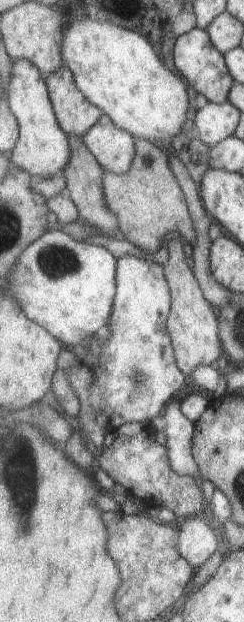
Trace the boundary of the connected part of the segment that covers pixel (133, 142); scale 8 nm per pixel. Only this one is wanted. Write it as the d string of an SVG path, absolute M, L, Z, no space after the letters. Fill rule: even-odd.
M105 113L85 139L106 168L127 173L133 167L138 152L138 137L121 129L109 114Z

